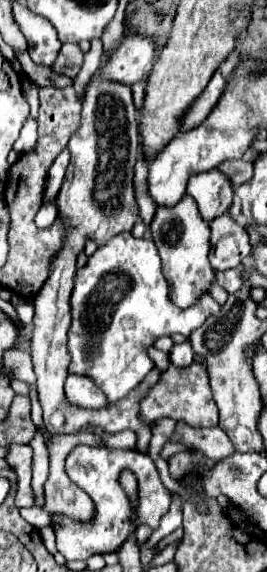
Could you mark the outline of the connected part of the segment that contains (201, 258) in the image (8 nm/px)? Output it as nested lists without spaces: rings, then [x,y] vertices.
[[[185,194],[175,206],[159,206],[151,222],[151,236],[155,246],[159,248],[163,274],[171,286],[171,300],[179,308],[191,306],[201,294],[207,292],[209,284],[215,280],[211,264],[207,262],[211,232],[209,224],[203,220],[203,216],[199,216],[195,200],[191,200],[191,196]]]

